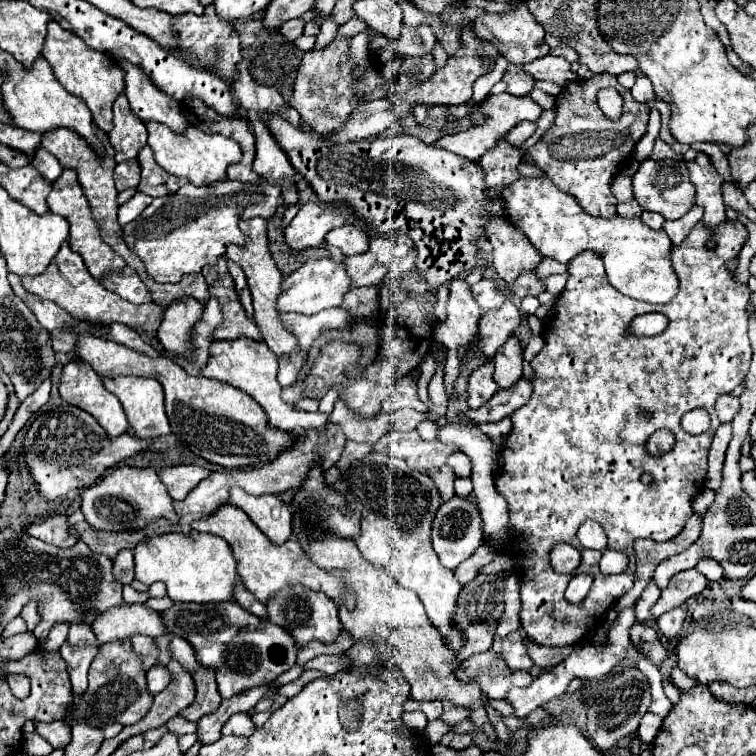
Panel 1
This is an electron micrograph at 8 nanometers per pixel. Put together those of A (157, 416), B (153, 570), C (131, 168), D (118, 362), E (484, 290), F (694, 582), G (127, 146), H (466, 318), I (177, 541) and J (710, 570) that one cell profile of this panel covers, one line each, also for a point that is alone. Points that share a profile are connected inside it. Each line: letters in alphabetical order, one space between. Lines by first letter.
A
B I
C
D
E
F
G
H
J

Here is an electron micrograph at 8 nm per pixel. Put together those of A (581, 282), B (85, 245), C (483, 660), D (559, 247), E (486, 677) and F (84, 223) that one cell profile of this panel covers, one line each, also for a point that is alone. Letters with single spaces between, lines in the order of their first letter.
A
B F
C E
D

